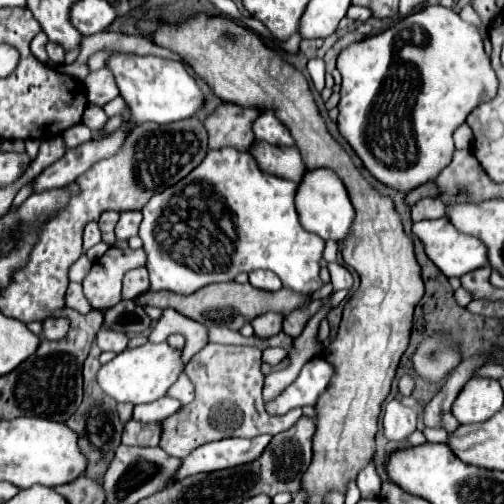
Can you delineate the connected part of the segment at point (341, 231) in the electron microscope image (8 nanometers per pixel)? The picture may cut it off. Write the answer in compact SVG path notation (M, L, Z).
M312 170L310 174L306 174L296 194L296 210L300 216L300 224L308 232L318 234L322 240L334 240L344 246L346 238L352 232L354 208L348 198L346 186L332 174L332 170Z

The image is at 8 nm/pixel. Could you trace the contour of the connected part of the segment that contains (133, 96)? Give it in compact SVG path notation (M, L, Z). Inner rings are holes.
M112 54L106 66L114 72L120 96L130 106L130 120L126 126L138 126L142 122L170 124L178 120L196 118L204 108L204 94L196 84L196 78L178 60L164 60L156 56L132 56L132 54Z

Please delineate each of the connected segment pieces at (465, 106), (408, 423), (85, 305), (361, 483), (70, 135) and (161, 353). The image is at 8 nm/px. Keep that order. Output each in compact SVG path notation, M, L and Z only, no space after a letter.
M440 4L406 16L382 34L350 44L338 56L338 70L342 74L338 104L340 134L358 152L366 170L376 180L402 192L414 190L438 176L452 158L454 130L478 104L494 98L498 90L496 74L484 52L480 28L464 22L454 10Z
M390 400L384 408L384 436L390 442L408 446L408 436L416 430L416 410L406 408L396 400Z
M70 282L68 292L66 292L66 306L80 312L80 314L88 314L92 310L90 302L86 300L84 292L82 292L82 284L78 282Z
M372 460L366 464L366 468L362 468L362 470L358 472L356 484L358 484L360 492L362 492L362 498L376 498L376 496L380 494L380 484L382 484L382 480L380 480L380 476L376 474L376 466L374 466Z
M76 124L76 126L68 128L68 130L62 134L62 138L64 138L66 146L72 148L72 146L78 146L78 144L90 140L90 138L92 138L92 130L90 130L88 126L84 126L84 124Z
M146 342L140 348L120 352L114 360L104 364L96 374L96 382L106 396L114 398L116 402L130 402L136 406L162 398L168 392L168 388L176 382L180 370L182 370L180 350L170 348L166 342L162 344Z

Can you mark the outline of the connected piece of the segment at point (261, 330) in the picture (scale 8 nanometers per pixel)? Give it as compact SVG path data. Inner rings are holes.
M266 312L254 318L252 326L254 326L254 334L260 338L270 338L274 334L278 334L282 330L282 320L284 316L278 312Z

